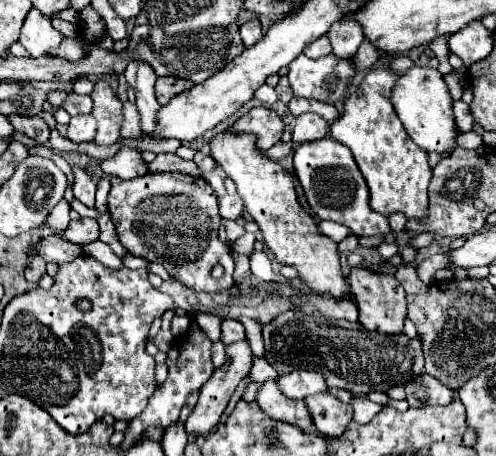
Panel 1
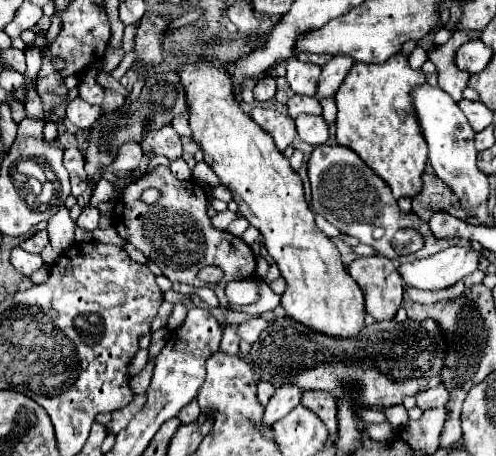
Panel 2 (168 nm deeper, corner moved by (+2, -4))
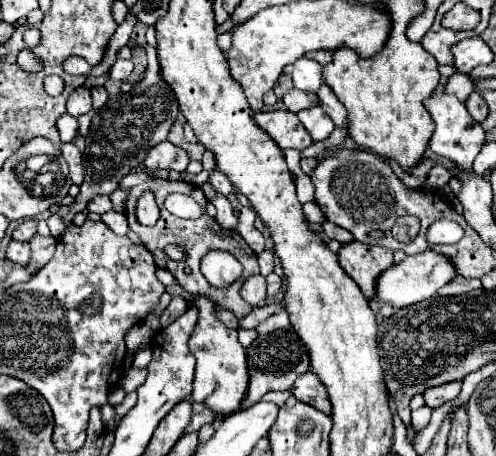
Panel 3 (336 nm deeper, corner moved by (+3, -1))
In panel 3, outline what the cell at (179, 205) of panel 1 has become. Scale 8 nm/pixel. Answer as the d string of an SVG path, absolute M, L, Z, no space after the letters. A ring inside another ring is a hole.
M153 177L153 179L149 179L149 181L145 181L145 183L141 183L141 185L137 185L137 187L133 187L133 189L129 191L129 197L127 197L127 203L125 203L125 215L127 215L127 221L129 221L129 229L135 231L135 233L141 237L143 245L153 253L157 267L171 271L173 277L177 279L177 283L179 283L187 293L191 293L191 295L205 295L205 297L209 297L213 303L223 305L223 307L227 307L229 311L233 311L237 319L245 317L247 313L251 313L253 307L251 307L249 303L245 303L245 301L239 297L239 281L233 283L233 285L229 285L229 287L211 287L211 283L203 277L203 273L201 273L201 269L199 269L199 263L201 263L203 255L207 255L209 251L227 251L227 253L231 253L235 259L239 259L239 263L243 265L243 277L257 275L257 273L259 273L259 265L257 265L257 257L255 257L253 249L243 241L243 237L241 237L237 231L219 227L219 223L217 223L213 217L209 217L207 213L203 213L199 219L179 219L179 217L171 215L171 213L163 207L163 201L165 201L165 197L167 197L169 193L175 193L175 191L179 191L179 193L189 193L189 195L203 207L203 211L205 211L207 199L205 199L201 187L197 187L197 185L193 185L193 183L185 183L185 181L171 181L171 179L163 179L163 177ZM145 189L151 189L151 191L157 193L157 205L159 205L159 209L161 209L161 217L159 217L159 221L157 221L153 227L143 227L143 225L137 221L137 217L135 217L135 203L137 203L139 195L141 195ZM167 245L183 247L185 259L181 259L181 261L169 259L167 253L165 253L165 247L167 247ZM185 267L189 267L191 273L185 273Z

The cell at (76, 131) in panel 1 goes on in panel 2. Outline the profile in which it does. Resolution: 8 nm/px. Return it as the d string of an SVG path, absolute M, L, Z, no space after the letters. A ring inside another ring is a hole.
M74 98L66 106L66 118L82 130L88 130L96 122L100 112L102 112L100 106L92 106L92 104L84 102L82 98Z

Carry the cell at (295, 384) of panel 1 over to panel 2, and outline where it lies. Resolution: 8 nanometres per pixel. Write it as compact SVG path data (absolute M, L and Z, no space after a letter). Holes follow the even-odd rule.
M282 386L274 392L274 396L270 398L270 402L264 408L264 416L262 422L266 428L272 428L272 424L280 418L284 418L290 410L294 410L300 404L300 396L302 390L298 390L298 386Z

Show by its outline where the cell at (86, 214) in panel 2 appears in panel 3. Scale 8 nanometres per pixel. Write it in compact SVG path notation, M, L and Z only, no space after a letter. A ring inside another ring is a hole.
M95 197L87 205L87 211L89 213L97 213L97 215L103 215L103 213L107 213L111 209L113 209L113 205L111 205L111 199L109 197Z

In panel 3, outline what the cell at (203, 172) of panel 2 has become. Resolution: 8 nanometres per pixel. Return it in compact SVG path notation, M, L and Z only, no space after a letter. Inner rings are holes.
M213 171L213 173L211 173L209 183L211 183L219 193L223 193L223 195L233 193L233 185L231 185L231 183L229 183L229 179L227 179L225 175L221 175L219 171Z

